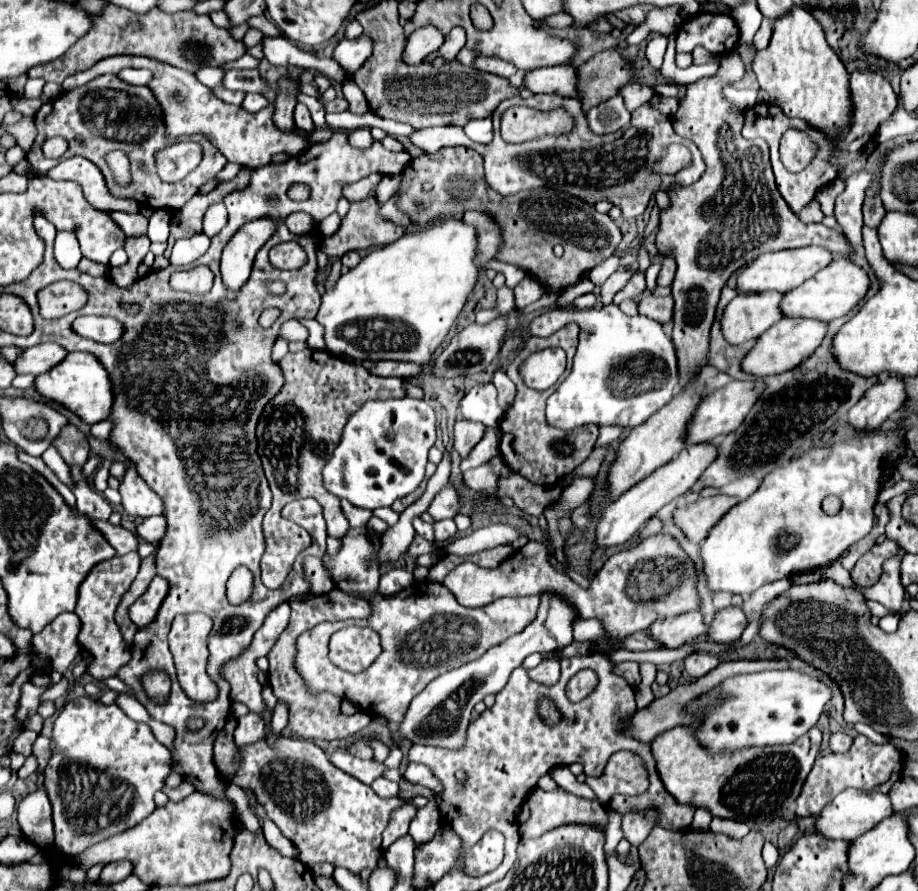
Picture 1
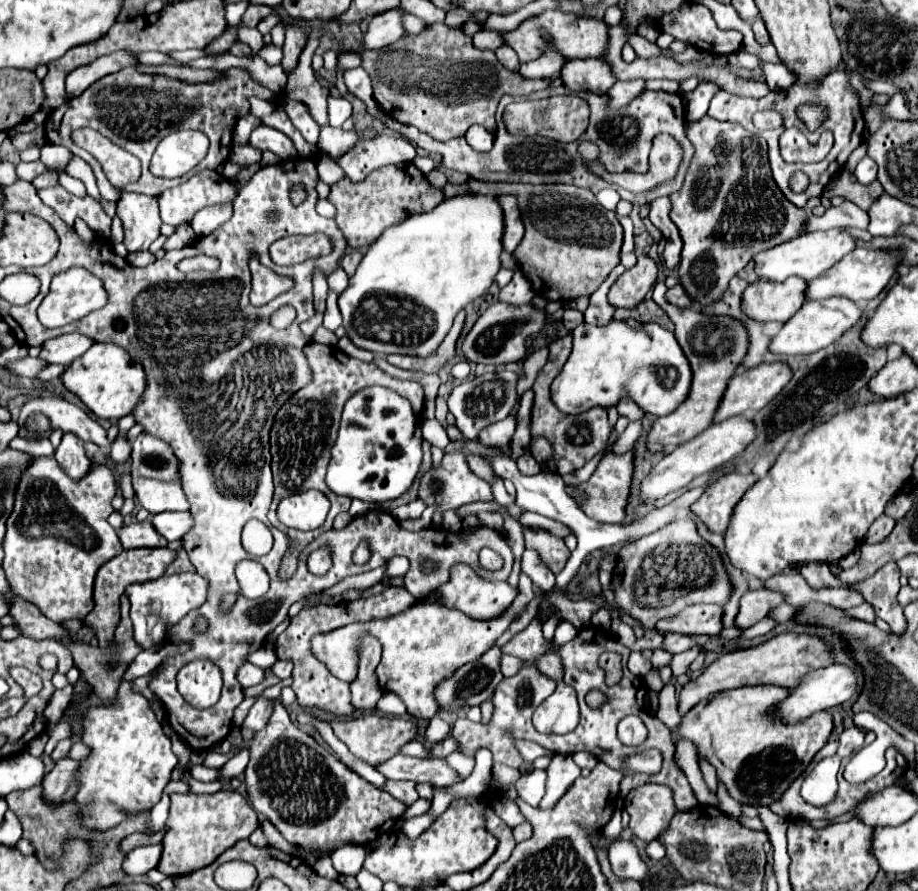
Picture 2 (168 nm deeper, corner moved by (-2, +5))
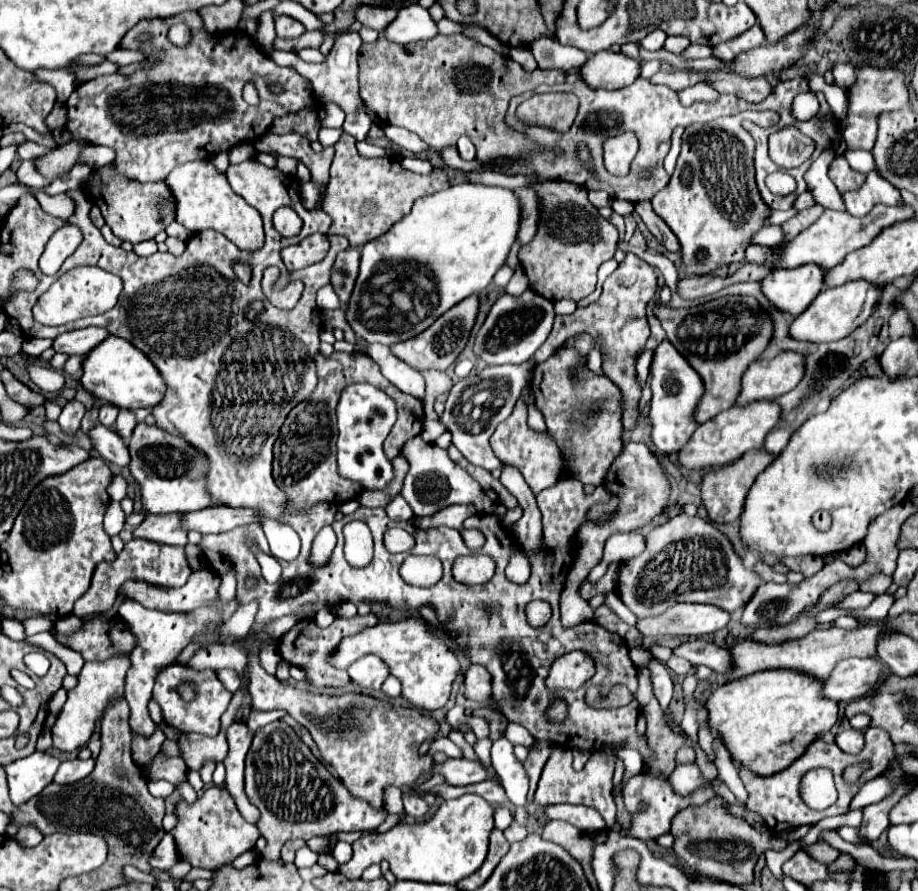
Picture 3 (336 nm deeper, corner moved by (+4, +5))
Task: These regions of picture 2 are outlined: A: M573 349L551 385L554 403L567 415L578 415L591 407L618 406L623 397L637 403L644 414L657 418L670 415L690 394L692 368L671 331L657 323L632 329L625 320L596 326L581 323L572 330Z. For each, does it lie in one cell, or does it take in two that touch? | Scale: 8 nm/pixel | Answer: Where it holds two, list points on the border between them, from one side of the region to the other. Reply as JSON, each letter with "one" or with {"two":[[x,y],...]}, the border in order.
{"A":"one"}

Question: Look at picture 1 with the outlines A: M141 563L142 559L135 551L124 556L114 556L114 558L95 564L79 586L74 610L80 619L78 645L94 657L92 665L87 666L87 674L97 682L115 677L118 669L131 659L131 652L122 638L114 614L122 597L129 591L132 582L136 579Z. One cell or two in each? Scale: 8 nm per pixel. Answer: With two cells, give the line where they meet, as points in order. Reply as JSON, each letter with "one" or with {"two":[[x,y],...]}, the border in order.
{"A":"one"}

